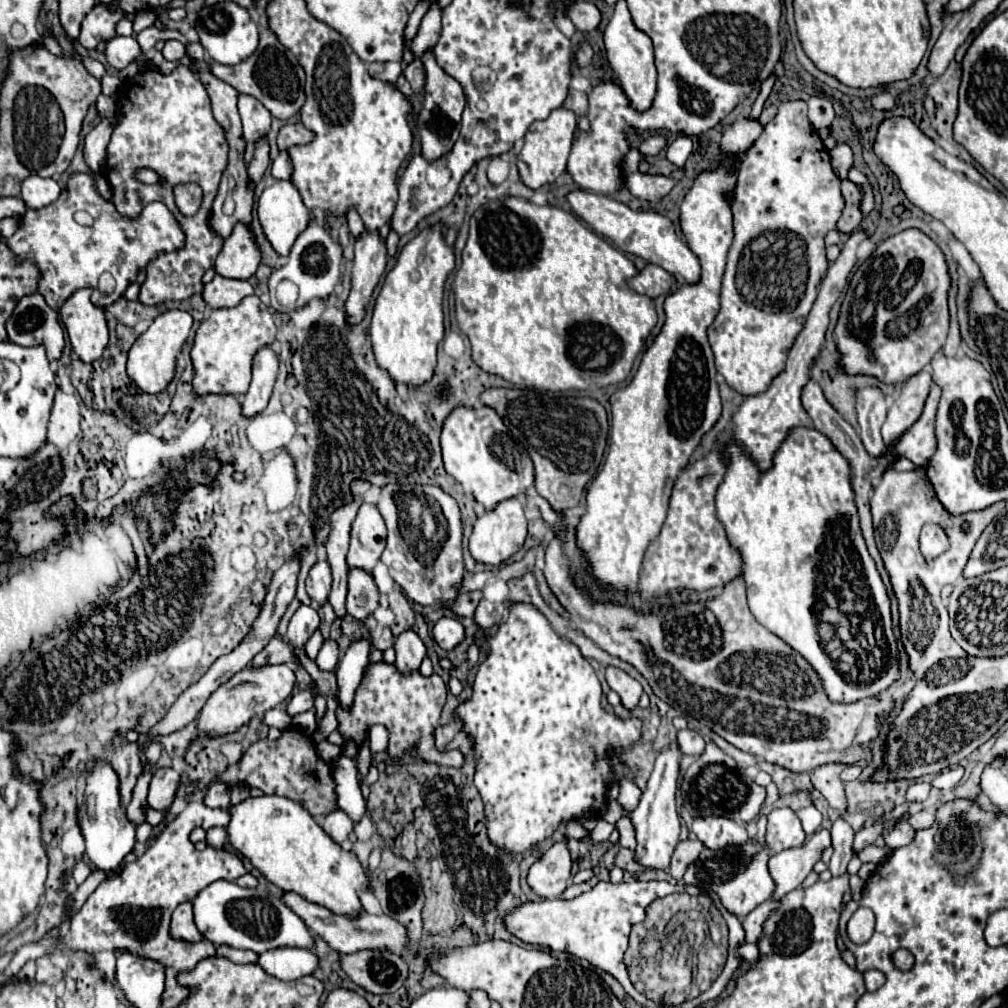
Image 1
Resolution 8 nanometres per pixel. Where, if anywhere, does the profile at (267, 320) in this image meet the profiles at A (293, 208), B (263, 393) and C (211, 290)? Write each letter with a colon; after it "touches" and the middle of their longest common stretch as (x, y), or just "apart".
A: apart
B: touches (252, 367)
C: touches (234, 305)

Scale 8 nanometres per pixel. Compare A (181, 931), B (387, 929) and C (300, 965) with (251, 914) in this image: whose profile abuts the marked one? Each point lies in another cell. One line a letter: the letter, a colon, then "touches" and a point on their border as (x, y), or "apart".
A: touches (194, 920)
B: touches (297, 915)
C: touches (286, 946)

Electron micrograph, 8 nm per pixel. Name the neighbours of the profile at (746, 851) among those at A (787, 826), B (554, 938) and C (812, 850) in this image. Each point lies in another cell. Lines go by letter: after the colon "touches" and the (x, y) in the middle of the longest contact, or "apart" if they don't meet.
A: touches (768, 847)
B: touches (693, 884)
C: touches (771, 875)

